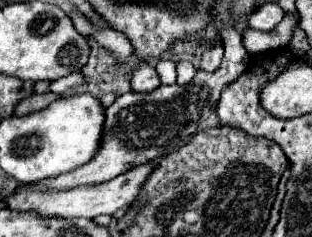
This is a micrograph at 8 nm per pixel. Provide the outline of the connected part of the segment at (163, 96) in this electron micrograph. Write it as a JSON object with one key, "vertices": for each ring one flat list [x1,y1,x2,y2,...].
{"vertices":[[230,27,222,29,222,35,224,35,224,59,222,59,222,65,218,71,214,73,206,73,206,71,198,71,194,81,190,85,160,85,156,91,152,93,124,93,120,95,106,111,106,121,104,121,104,129,102,129,102,139,100,139,100,147,98,151,94,153,94,157,86,163,86,165,80,165,78,169,74,171,68,171,68,173,62,173,62,175,56,175,56,177,48,177,44,181,36,181,32,183,32,187,38,187,40,191,66,191,66,189,74,189,74,187,80,187,80,185,96,185,96,183,106,183,126,171,130,171,132,167,136,165,144,165,148,161,154,161,158,157,164,157,166,153,170,153,172,149,180,147,182,141,188,141,200,127,202,123,208,119,208,115,212,113,212,105,220,99,220,91,230,85,234,79,238,79,246,67,248,67,248,61,250,61,250,55,248,51,244,49,242,45,242,37,238,33,234,33]]}

